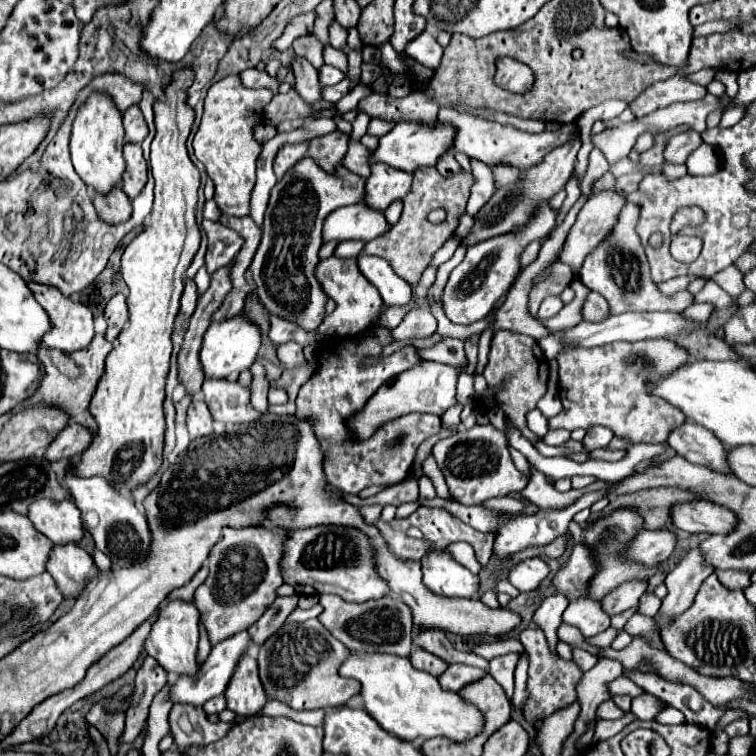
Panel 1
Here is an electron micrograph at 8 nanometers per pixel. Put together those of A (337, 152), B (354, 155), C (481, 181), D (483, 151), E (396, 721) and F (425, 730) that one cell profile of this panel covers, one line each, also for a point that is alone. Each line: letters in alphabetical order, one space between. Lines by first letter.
A
B
C
D
E F

